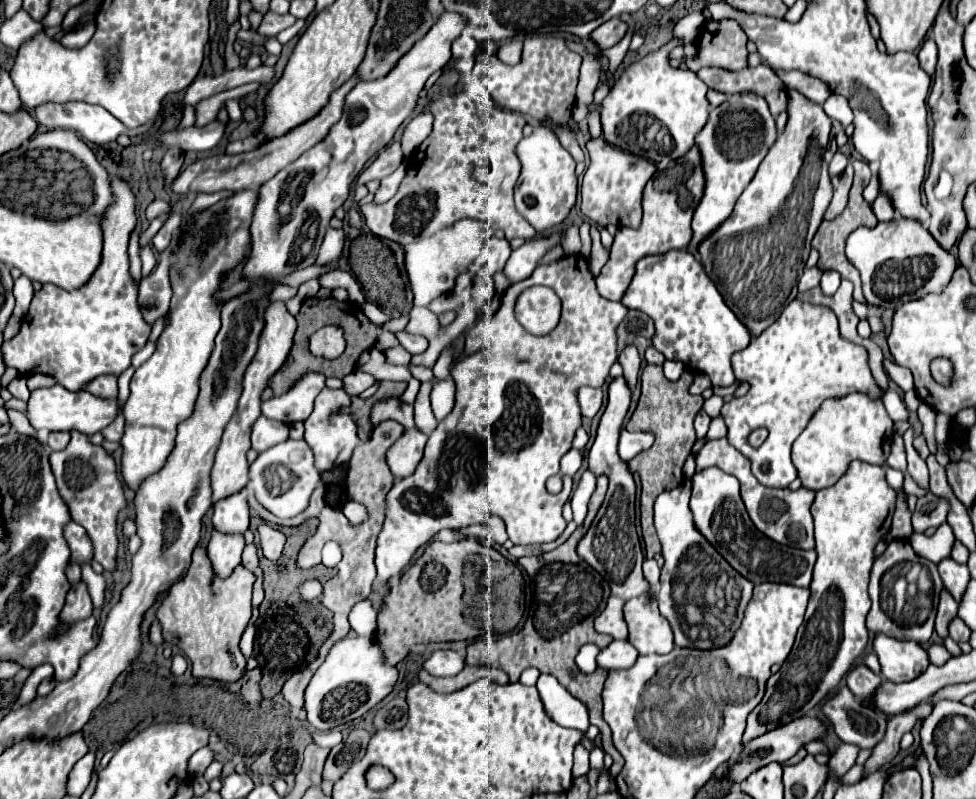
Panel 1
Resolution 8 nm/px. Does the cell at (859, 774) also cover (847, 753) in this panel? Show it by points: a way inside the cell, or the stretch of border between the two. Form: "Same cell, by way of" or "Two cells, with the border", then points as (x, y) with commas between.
Two cells, with the border (840, 779), (856, 764)

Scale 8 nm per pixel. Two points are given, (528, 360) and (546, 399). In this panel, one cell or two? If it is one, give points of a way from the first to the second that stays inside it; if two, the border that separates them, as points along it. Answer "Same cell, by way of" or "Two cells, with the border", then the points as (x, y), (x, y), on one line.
Same cell, by way of (539, 378)

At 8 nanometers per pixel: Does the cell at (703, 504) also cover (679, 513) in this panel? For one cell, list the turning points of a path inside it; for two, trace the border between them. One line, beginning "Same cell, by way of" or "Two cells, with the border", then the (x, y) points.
Two cells, with the border (691, 481), (693, 482), (693, 488), (689, 507), (693, 514), (694, 524), (706, 537), (706, 540), (728, 561), (728, 564), (741, 575)

